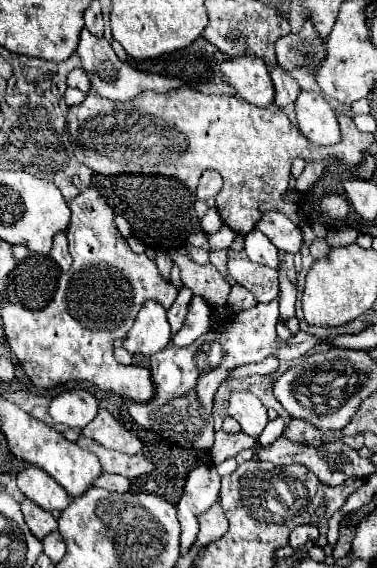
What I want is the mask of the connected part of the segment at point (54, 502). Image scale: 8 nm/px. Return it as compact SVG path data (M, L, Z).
M29 465L27 469L19 471L17 485L27 499L37 503L45 511L53 511L53 509L63 511L71 501L65 489L61 489L59 483L55 483L55 479L51 479L43 469L35 465Z

